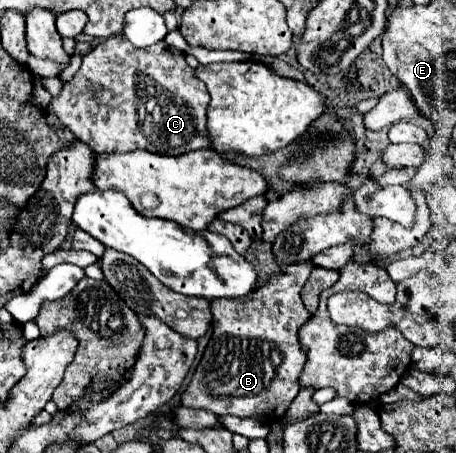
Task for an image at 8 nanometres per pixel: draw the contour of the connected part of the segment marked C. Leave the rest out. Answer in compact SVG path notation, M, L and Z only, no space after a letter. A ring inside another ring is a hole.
M117 34L103 40L89 54L83 56L81 68L63 86L61 94L51 100L49 110L53 110L59 116L59 120L79 140L89 144L97 154L147 150L153 154L179 156L191 150L209 148L207 114L205 114L207 104L209 104L207 86L195 76L195 70L185 62L183 52L169 48L165 40L141 50L129 44L129 40L123 34Z

